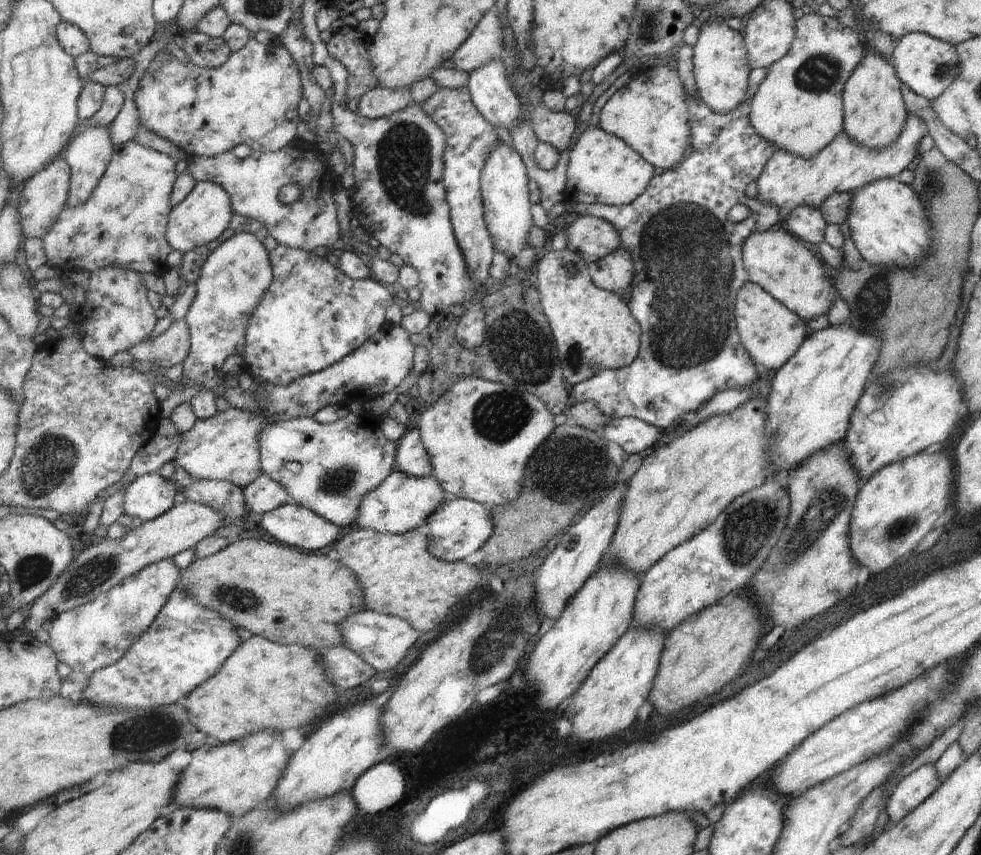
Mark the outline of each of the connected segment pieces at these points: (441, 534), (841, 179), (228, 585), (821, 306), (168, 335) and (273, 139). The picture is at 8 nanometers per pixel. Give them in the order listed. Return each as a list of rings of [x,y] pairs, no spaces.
[[[468,499],[447,500],[429,516],[427,523],[421,526],[419,533],[429,538],[430,550],[433,557],[449,563],[457,563],[467,558],[469,554],[481,550],[492,538],[495,525],[492,513],[482,503]]]
[[[907,113],[898,138],[891,145],[882,147],[881,149],[869,149],[864,145],[860,145],[852,139],[849,139],[849,136],[846,136],[843,131],[837,134],[837,136],[831,140],[830,144],[827,144],[825,148],[811,157],[797,157],[792,153],[786,152],[784,149],[775,148],[772,156],[765,162],[761,175],[756,179],[757,196],[755,199],[761,203],[768,203],[776,207],[778,209],[780,222],[783,222],[788,213],[798,205],[819,208],[823,200],[834,193],[853,191],[873,180],[895,178],[903,169],[912,166],[918,155],[917,147],[919,141],[927,134],[925,124],[917,116],[912,116]]]
[[[253,538],[236,540],[218,554],[197,558],[188,570],[193,574],[183,575],[179,588],[196,597],[200,608],[204,606],[205,609],[216,609],[221,616],[232,621],[236,628],[246,629],[276,644],[300,645],[315,650],[345,645],[340,625],[349,616],[366,610],[364,589],[360,582],[333,554],[319,556],[275,541],[265,542]]]
[[[781,226],[753,232],[741,250],[743,268],[752,284],[757,284],[774,300],[793,312],[801,321],[827,314],[833,299],[833,288],[824,274],[821,261],[815,259],[799,241]]]
[[[185,319],[175,320],[159,337],[135,346],[129,354],[149,367],[168,369],[184,364],[191,351],[191,332]]]
[[[253,38],[245,48],[241,51],[235,52],[229,58],[226,64],[223,64],[218,68],[204,68],[192,61],[181,62],[177,60],[175,56],[170,55],[167,51],[161,49],[156,52],[153,60],[149,63],[147,70],[143,78],[138,84],[136,90],[136,104],[140,113],[140,120],[142,126],[145,129],[155,132],[158,136],[165,138],[175,144],[178,148],[181,148],[185,152],[186,156],[198,155],[204,158],[216,158],[225,155],[239,146],[240,144],[246,144],[253,152],[276,152],[286,148],[289,144],[297,143],[297,124],[299,124],[299,112],[297,112],[297,106],[301,102],[301,97],[304,95],[304,85],[302,84],[302,73],[300,72],[298,62],[292,52],[289,52],[287,46],[283,42],[275,42],[272,44],[262,44]]]

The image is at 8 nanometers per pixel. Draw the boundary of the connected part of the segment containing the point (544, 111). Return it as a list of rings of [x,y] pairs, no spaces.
[[[540,103],[533,112],[533,127],[540,143],[553,146],[563,156],[573,146],[574,136],[578,130],[577,118],[569,112],[551,112]]]

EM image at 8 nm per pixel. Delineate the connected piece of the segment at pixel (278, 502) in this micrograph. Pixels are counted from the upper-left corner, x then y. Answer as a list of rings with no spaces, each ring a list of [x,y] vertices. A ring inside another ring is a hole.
[[[262,474],[255,482],[244,488],[244,496],[249,510],[261,515],[296,503],[281,484],[273,481],[265,474]]]

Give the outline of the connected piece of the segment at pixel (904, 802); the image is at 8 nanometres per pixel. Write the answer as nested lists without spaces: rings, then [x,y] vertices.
[[[923,764],[899,780],[886,800],[888,825],[903,820],[913,808],[917,808],[918,804],[933,794],[938,784],[937,772],[933,770],[933,764]]]

